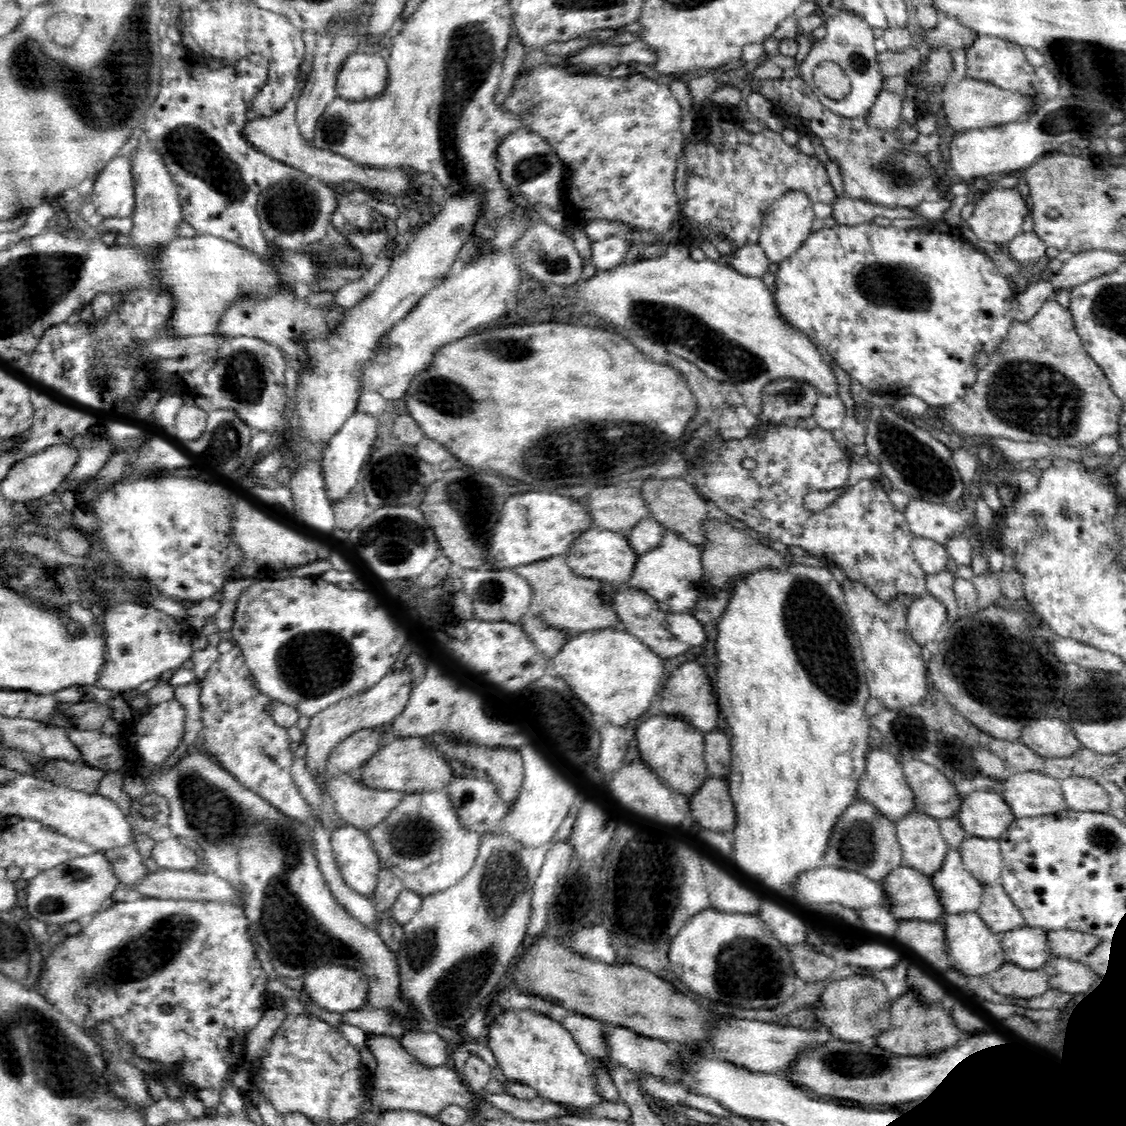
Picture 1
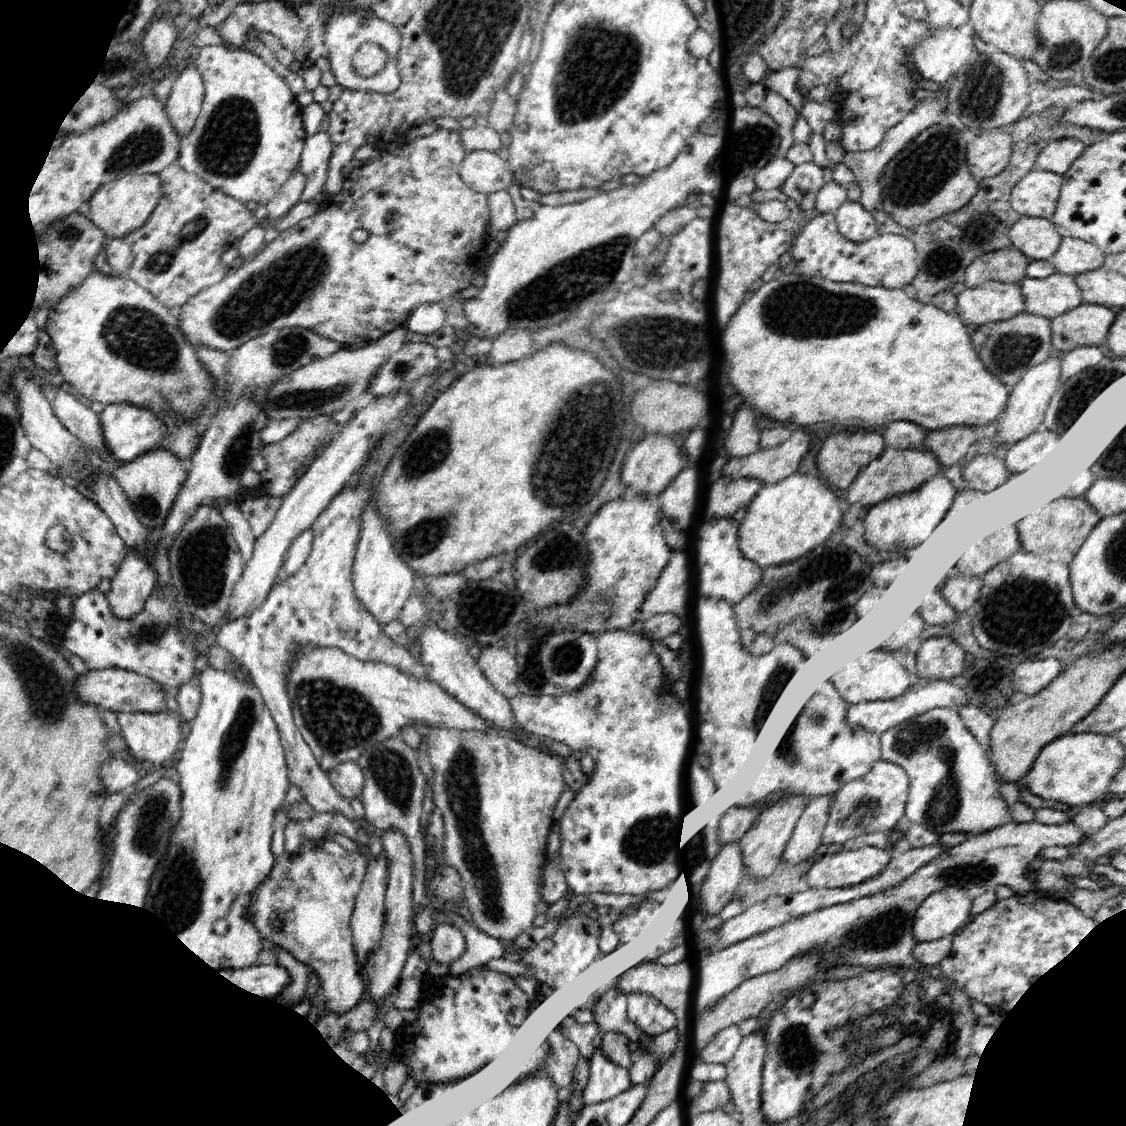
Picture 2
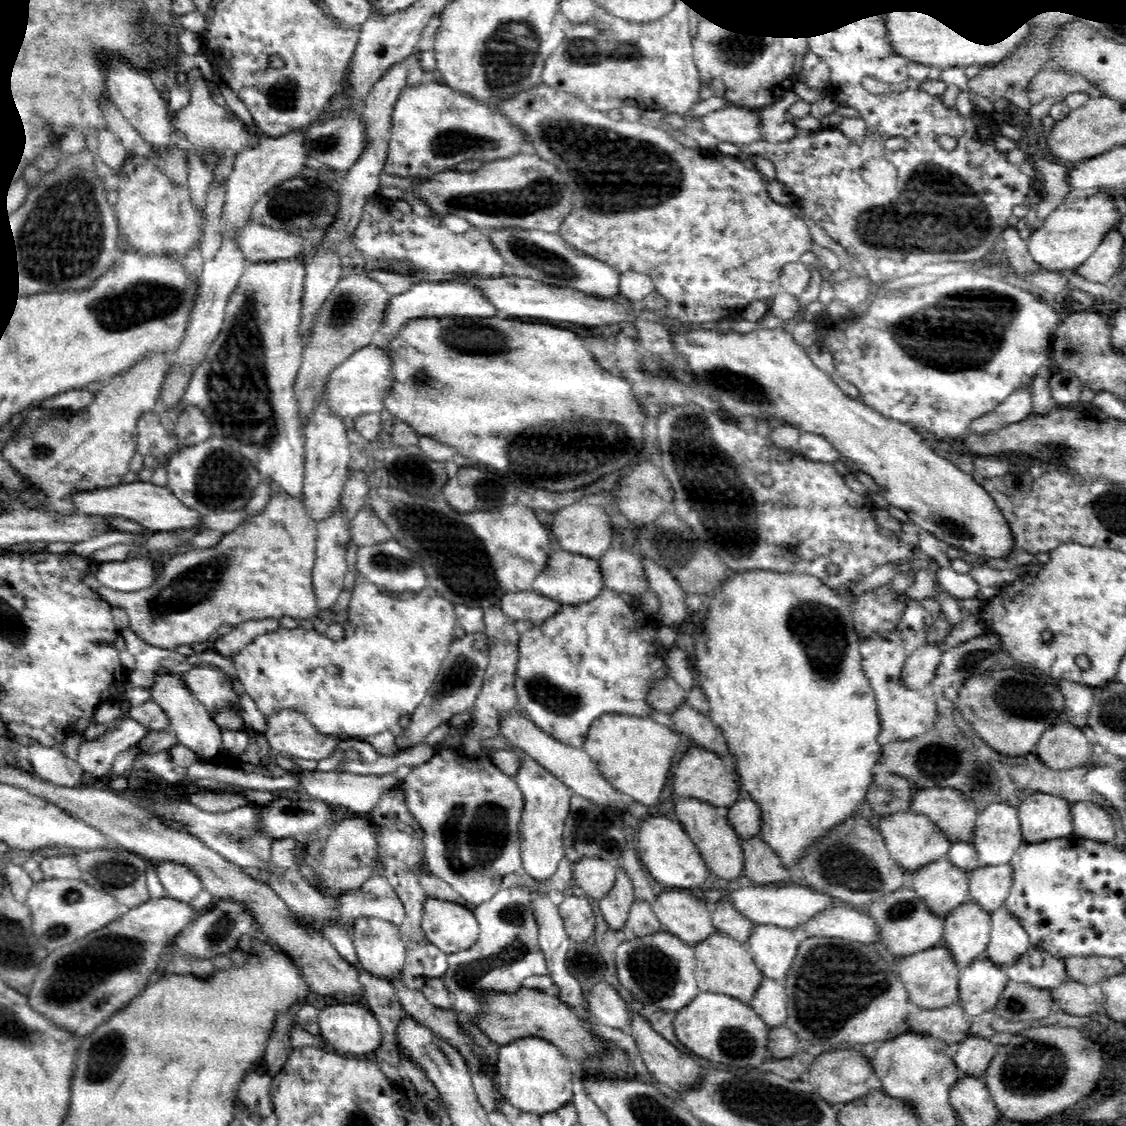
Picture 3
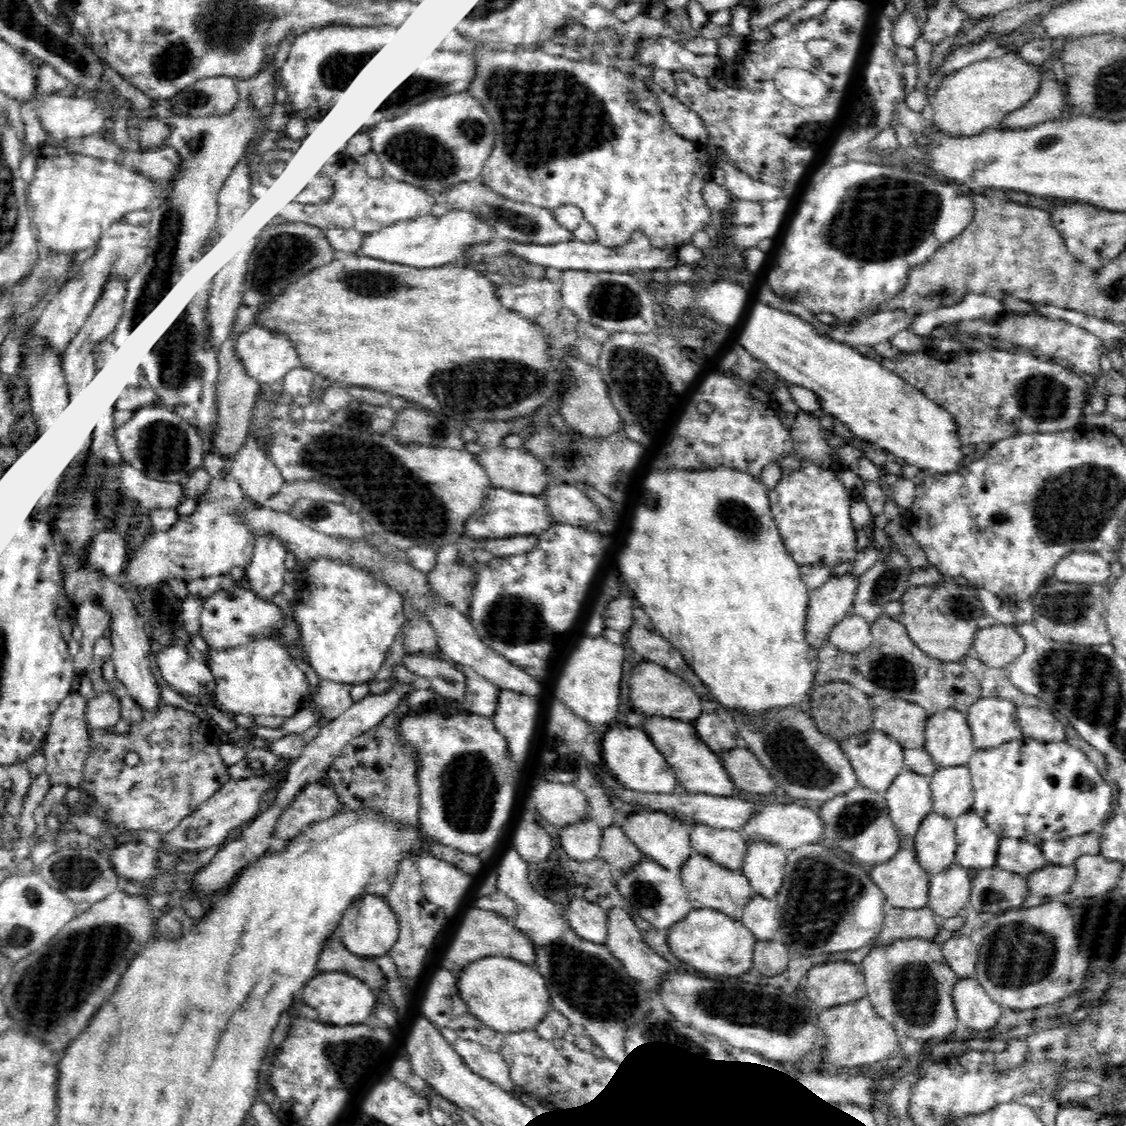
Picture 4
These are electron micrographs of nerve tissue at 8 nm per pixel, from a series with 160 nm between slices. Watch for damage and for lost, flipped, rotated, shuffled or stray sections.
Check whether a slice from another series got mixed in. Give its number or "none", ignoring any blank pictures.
none

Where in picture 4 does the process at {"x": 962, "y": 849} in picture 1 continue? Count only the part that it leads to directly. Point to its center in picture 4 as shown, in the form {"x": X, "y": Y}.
{"x": 953, "y": 790}

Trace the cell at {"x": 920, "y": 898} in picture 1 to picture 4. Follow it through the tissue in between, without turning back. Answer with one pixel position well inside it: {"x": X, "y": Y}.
{"x": 859, "y": 822}

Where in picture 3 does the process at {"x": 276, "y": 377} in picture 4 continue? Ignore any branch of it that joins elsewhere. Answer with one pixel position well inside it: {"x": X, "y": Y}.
{"x": 356, "y": 388}

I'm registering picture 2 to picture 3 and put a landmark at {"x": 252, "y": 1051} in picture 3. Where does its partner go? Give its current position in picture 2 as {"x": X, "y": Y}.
{"x": 917, "y": 1023}

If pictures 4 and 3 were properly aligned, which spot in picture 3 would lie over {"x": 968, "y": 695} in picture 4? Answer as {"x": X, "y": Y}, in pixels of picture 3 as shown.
{"x": 1017, "y": 799}

